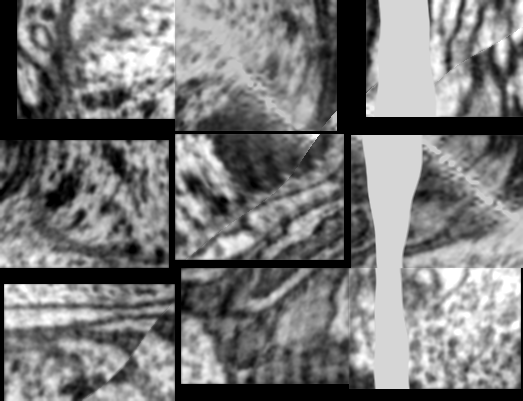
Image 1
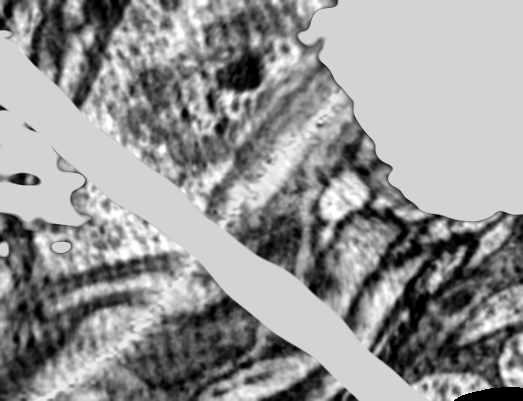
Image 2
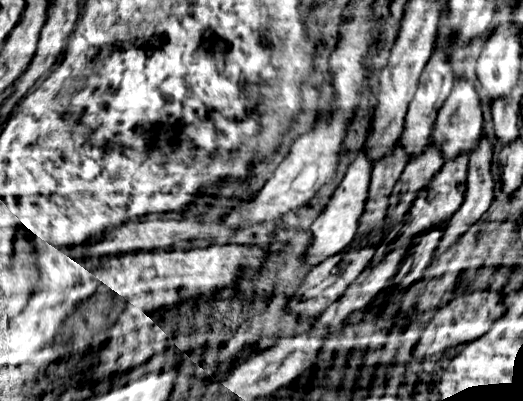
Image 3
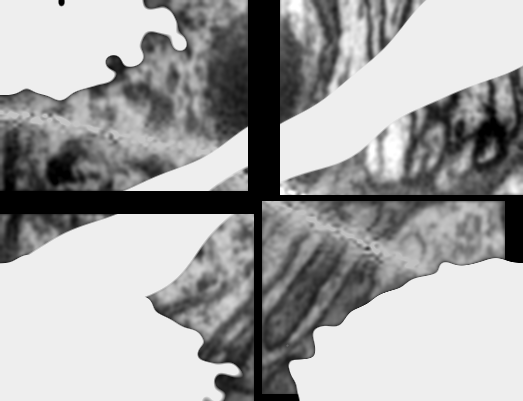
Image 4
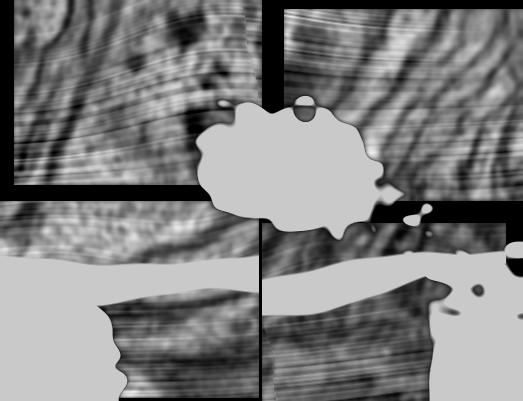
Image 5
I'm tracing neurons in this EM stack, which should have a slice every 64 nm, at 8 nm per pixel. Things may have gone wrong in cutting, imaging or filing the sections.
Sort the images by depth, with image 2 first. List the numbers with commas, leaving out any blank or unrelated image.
2, 3, 5, 4, 1

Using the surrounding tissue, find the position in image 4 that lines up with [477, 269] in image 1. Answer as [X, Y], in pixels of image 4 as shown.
[432, 235]

